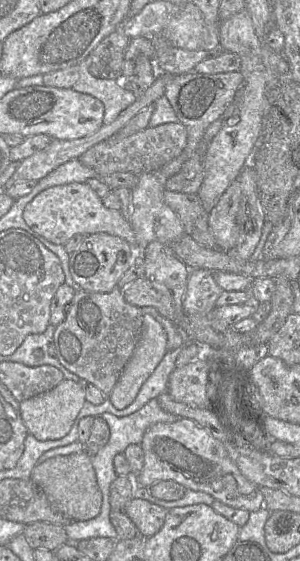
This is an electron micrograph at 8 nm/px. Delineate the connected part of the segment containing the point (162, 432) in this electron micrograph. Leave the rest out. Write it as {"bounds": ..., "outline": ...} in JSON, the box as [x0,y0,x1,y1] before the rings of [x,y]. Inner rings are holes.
{"bounds":[135,418,264,512],"outline":[[[178,418],[170,423],[158,423],[144,434],[141,447],[144,466],[135,478],[138,488],[148,489],[159,481],[173,480],[187,490],[201,491],[229,507],[257,512],[264,507],[260,488],[250,482],[230,458],[225,445],[191,419]]]}

